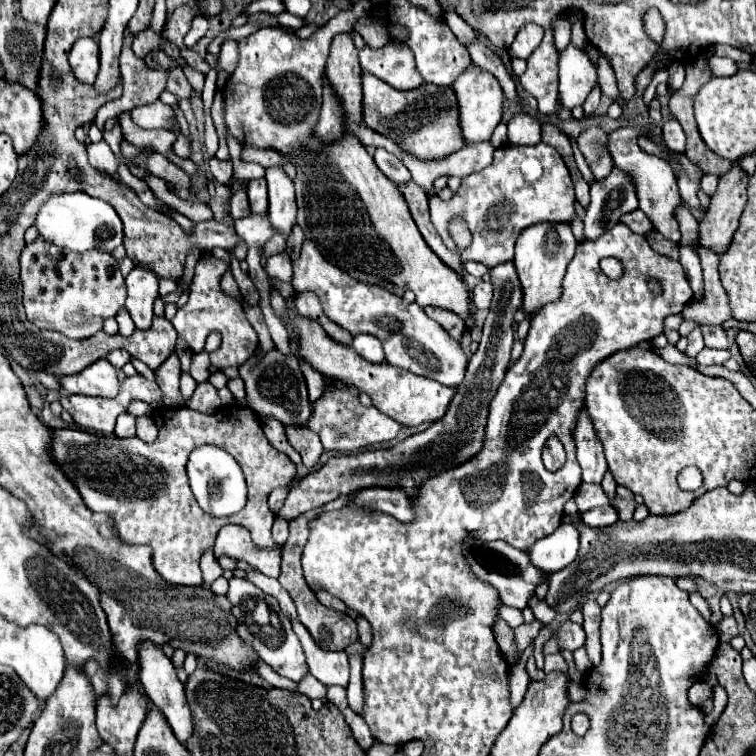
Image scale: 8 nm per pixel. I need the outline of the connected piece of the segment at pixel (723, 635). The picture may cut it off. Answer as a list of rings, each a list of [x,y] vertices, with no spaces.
[[[724,618],[722,624],[718,626],[718,632],[720,632],[720,640],[722,640],[722,642],[730,642],[734,636],[740,634],[734,618]]]

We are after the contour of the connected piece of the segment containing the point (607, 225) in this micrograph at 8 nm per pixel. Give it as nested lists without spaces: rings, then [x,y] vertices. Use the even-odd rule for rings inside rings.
[[[612,168],[604,180],[596,180],[590,186],[592,202],[584,218],[586,240],[594,240],[618,224],[622,214],[638,208],[638,196],[634,194],[634,184],[622,170]]]

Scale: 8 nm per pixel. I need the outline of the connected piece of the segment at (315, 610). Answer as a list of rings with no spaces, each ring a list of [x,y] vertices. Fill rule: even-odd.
[[[324,508],[318,510],[310,510],[304,516],[298,516],[296,520],[290,522],[290,538],[286,540],[286,544],[282,546],[282,572],[278,576],[278,582],[282,584],[284,590],[288,590],[288,594],[292,596],[296,608],[298,608],[298,618],[300,622],[306,626],[306,630],[310,632],[312,640],[322,648],[322,650],[330,650],[330,652],[340,652],[344,650],[348,644],[358,640],[358,632],[356,632],[356,622],[344,614],[344,612],[336,612],[326,608],[324,604],[318,602],[318,598],[314,596],[314,592],[310,590],[310,586],[306,584],[304,576],[302,576],[302,566],[300,566],[300,556],[302,556],[302,548],[308,540],[308,526],[312,522],[312,518],[316,518],[320,512],[324,512]]]

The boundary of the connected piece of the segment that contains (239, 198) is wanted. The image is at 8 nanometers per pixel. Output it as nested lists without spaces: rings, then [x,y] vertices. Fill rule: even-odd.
[[[236,190],[232,194],[232,210],[230,210],[232,218],[244,218],[244,216],[250,216],[250,202],[248,202],[248,196],[246,196],[246,190]]]

